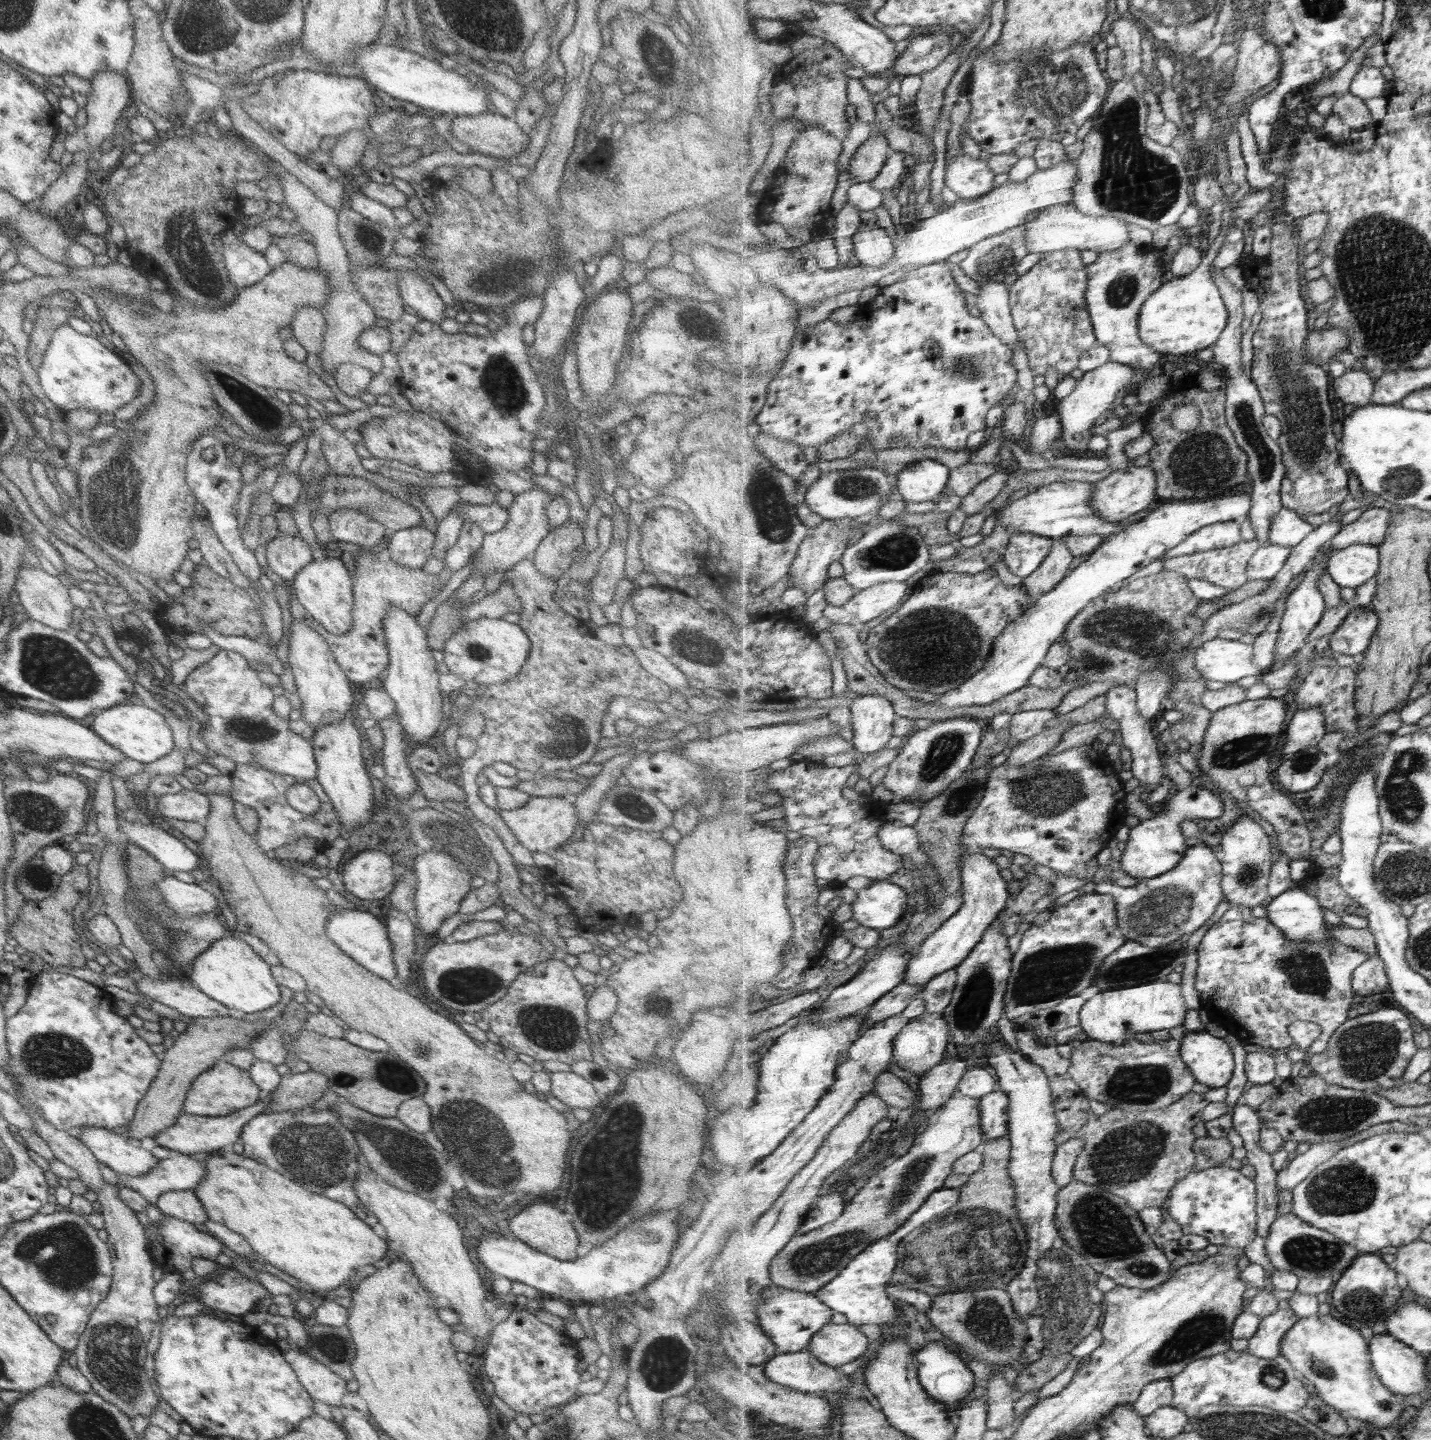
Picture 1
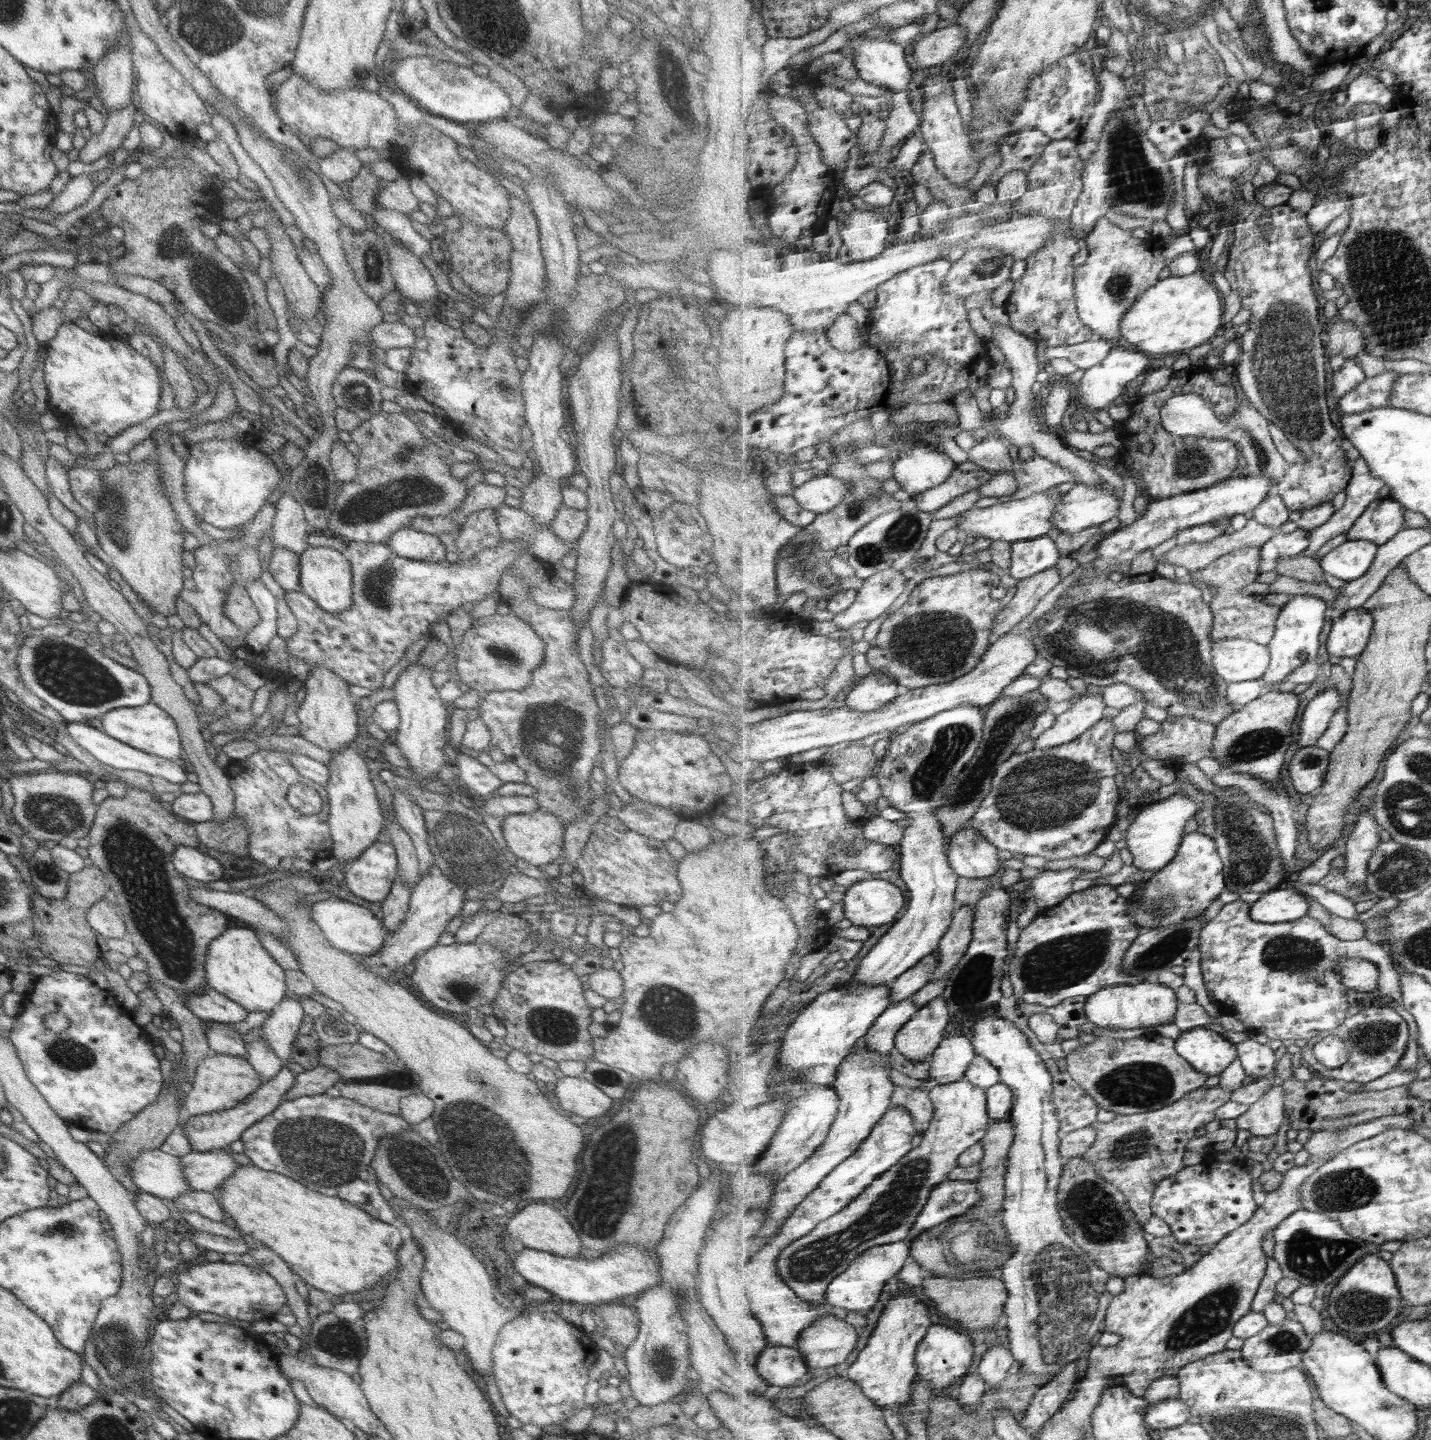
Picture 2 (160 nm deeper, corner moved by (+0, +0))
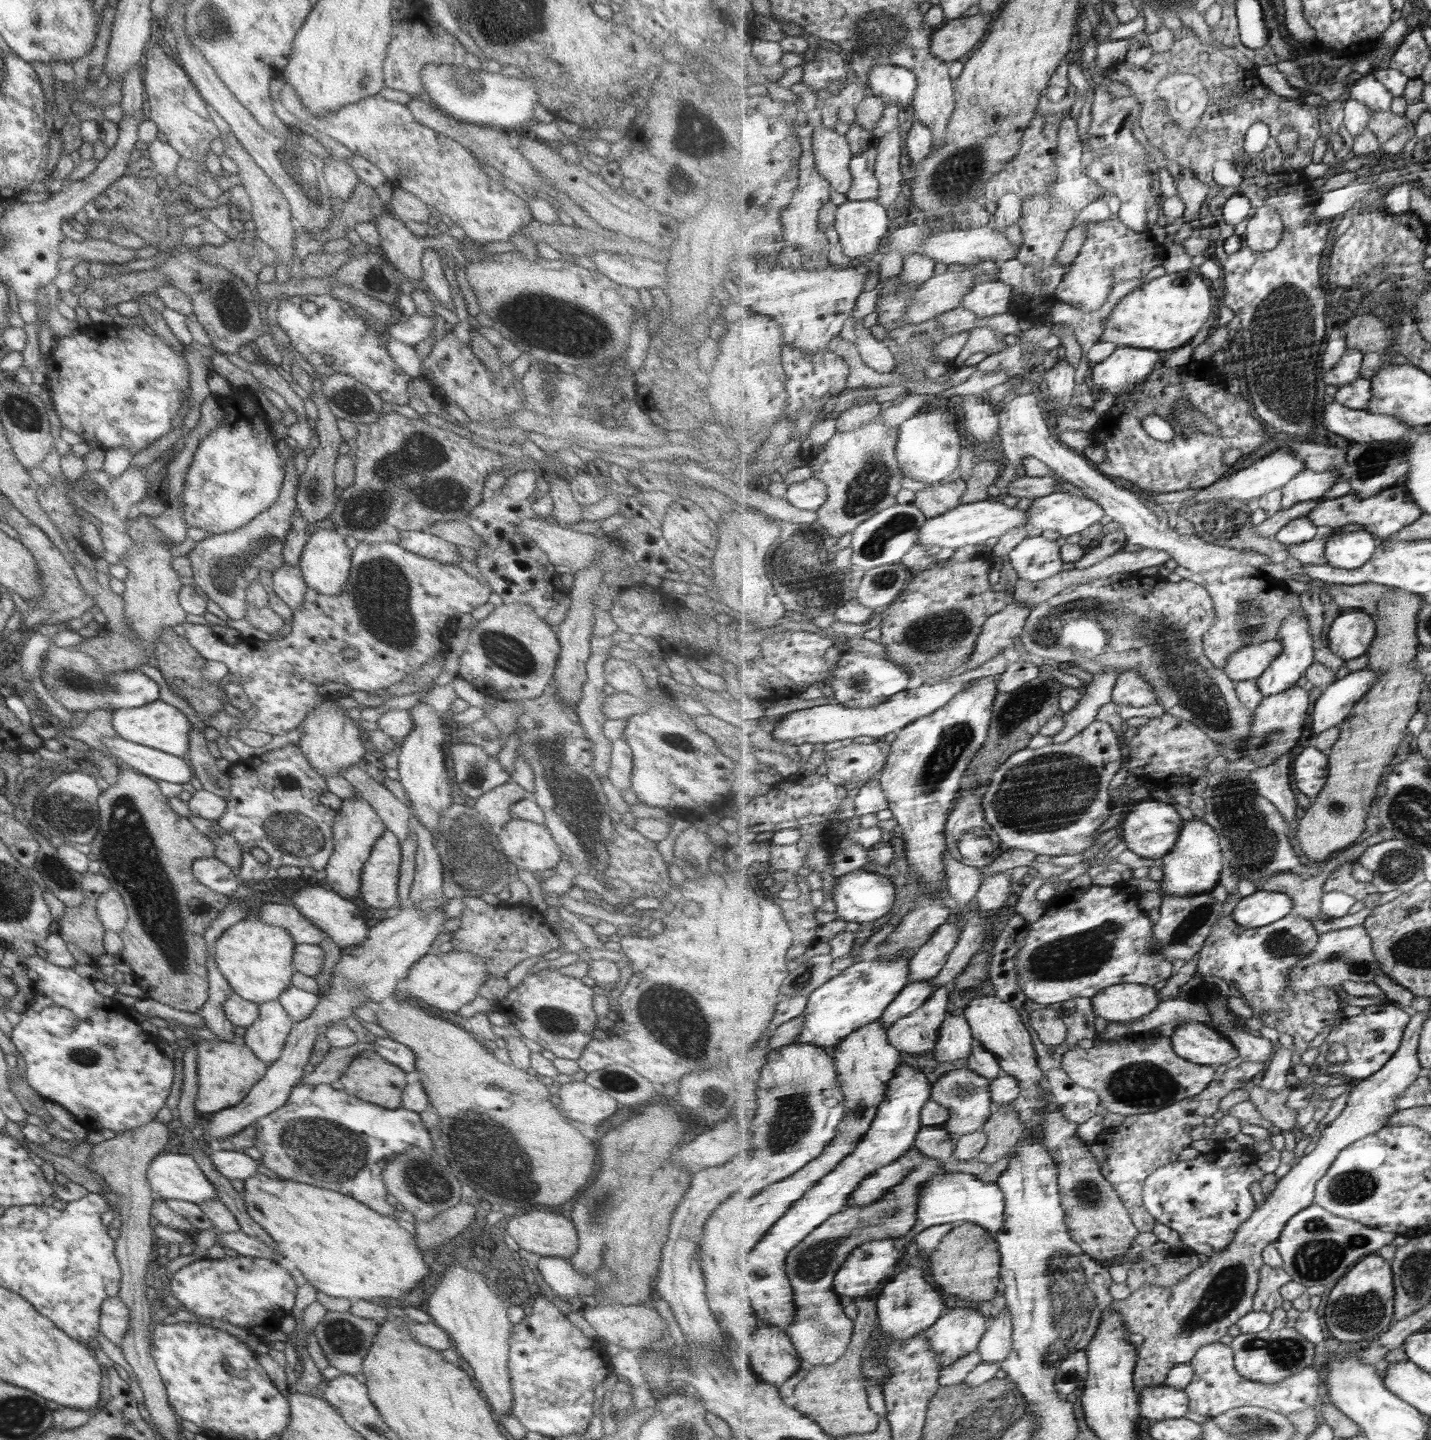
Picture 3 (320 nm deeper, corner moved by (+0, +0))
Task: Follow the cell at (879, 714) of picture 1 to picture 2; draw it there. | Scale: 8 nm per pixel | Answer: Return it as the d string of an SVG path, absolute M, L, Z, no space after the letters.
M875 670L869 674L859 675L853 692L842 704L857 712L875 712L899 696L899 688L894 677Z

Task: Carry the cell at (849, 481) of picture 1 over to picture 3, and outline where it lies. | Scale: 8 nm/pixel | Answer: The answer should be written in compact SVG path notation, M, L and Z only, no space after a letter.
M814 476L805 481L794 481L785 492L785 499L795 508L817 513L827 502L827 485Z

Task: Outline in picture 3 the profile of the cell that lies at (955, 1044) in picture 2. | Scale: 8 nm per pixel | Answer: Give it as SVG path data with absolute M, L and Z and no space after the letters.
M948 1013L940 1028L939 1040L933 1053L939 1062L967 1059L972 1053L974 1039L967 1017L964 1014Z

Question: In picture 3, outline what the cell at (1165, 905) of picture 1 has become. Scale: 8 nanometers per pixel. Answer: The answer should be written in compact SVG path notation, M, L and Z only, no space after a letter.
M1193 818L1184 822L1178 843L1162 860L1164 875L1159 883L1162 884L1165 893L1177 896L1195 896L1213 892L1214 888L1218 886L1219 880L1221 880L1221 870L1225 868L1226 862L1222 844L1220 843L1220 834L1203 818Z

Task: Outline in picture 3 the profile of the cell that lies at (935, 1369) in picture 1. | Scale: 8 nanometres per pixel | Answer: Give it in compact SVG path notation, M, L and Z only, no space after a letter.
M953 1307L924 1334L944 1368L977 1351L987 1329L983 1312L975 1308Z

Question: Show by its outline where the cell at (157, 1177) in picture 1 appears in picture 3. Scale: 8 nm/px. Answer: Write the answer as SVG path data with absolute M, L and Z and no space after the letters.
M212 1148L209 1153L209 1162L219 1176L237 1185L258 1174L259 1164L241 1151L227 1152Z

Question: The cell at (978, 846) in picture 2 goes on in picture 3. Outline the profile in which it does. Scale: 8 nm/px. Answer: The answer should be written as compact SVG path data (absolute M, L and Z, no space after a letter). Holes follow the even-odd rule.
M981 785L976 791L969 791L960 795L951 808L945 828L948 850L957 860L964 862L970 867L983 867L993 864L999 858L999 854L1003 852L1001 850L1002 840L1000 836L997 836L997 831L993 830L992 824L986 819L983 799L987 789L988 785ZM969 832L977 832L977 834L981 832L981 836L991 838L993 844L995 844L995 850L997 850L996 857L975 856L975 858L969 858L969 856L963 856L961 854L961 848L959 848L959 842Z

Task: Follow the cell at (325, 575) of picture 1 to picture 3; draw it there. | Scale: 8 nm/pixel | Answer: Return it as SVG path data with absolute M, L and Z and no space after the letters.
M323 524L315 532L308 534L300 554L298 569L308 589L331 596L337 594L348 579L351 558L351 550L345 545L343 536L329 524Z

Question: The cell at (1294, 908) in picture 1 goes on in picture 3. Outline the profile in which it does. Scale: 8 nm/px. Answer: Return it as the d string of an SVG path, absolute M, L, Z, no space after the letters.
M1256 890L1241 898L1232 912L1244 929L1261 928L1292 915L1295 910L1293 898L1284 892Z

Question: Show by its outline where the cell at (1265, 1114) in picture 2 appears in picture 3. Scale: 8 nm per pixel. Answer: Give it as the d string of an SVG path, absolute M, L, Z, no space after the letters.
M1282 1046L1277 1048L1274 1055L1267 1062L1266 1070L1258 1078L1263 1088L1280 1091L1287 1088L1287 1076L1293 1068L1293 1052Z

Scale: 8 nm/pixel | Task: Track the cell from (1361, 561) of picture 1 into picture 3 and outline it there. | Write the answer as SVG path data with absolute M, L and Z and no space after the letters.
M1363 528L1361 530L1331 533L1326 544L1328 562L1337 568L1361 568L1374 558L1380 539Z

